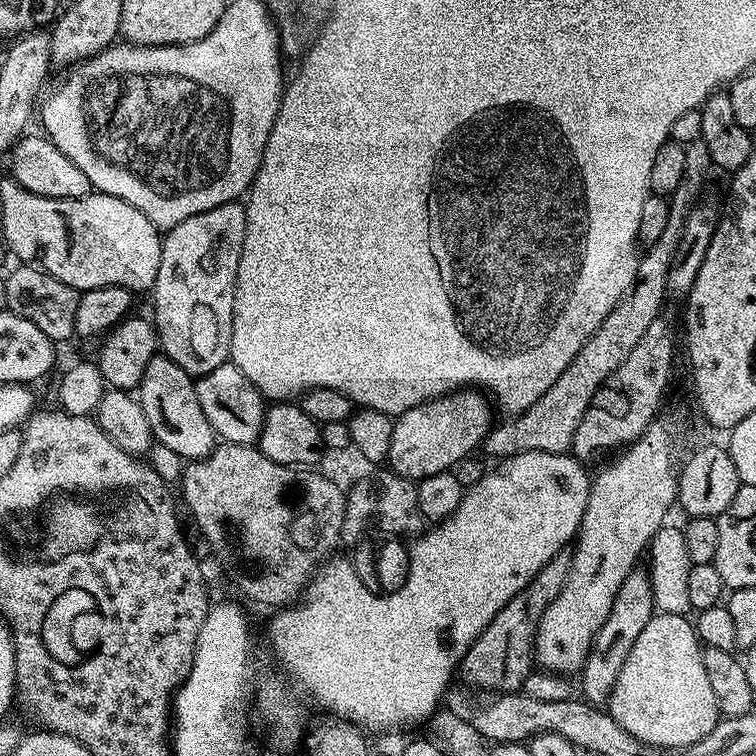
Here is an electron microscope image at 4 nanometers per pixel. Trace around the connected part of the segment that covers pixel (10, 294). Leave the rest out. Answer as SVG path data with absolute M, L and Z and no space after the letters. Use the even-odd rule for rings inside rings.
M21 263L12 273L3 277L6 282L6 309L18 314L18 318L26 318L46 334L53 342L73 339L76 336L74 318L78 314L78 302L82 293L74 286L66 286L62 278L54 278L54 274L45 272L35 264Z

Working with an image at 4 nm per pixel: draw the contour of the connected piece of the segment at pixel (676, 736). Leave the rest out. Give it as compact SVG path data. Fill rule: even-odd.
M669 612L653 614L642 634L638 634L638 642L634 642L622 666L622 674L618 674L614 690L606 701L608 715L614 718L614 722L618 722L618 726L622 726L622 730L656 748L690 746L698 742L698 738L706 738L706 734L714 730L717 720L722 716L714 698L714 689L706 678L706 666L702 666L702 645L696 634L695 623L688 619L687 615L679 616Z

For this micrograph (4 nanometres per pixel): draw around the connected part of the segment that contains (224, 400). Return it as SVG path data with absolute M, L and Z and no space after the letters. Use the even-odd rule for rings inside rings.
M231 362L218 366L218 370L210 370L210 374L199 377L195 381L198 403L206 414L215 435L225 444L255 445L260 439L262 422L266 411L265 397L253 386L250 378L238 370Z

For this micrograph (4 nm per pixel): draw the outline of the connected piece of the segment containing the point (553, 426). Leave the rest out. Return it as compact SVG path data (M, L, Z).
M697 139L684 147L685 168L681 181L669 197L666 227L662 234L650 244L640 256L638 270L635 272L635 282L631 290L620 300L603 319L602 325L582 346L574 361L562 372L561 377L554 382L546 393L528 407L519 416L509 419L508 423L495 425L489 429L488 435L481 443L481 451L496 460L524 452L567 453L571 449L573 435L576 433L578 422L584 417L585 411L592 403L592 398L609 376L629 356L630 351L638 344L647 327L652 321L659 319L662 300L667 295L667 285L670 262L681 240L682 226L688 217L689 210L695 207L701 197L701 190L706 182L709 170L712 170L712 159L706 149L704 140Z

